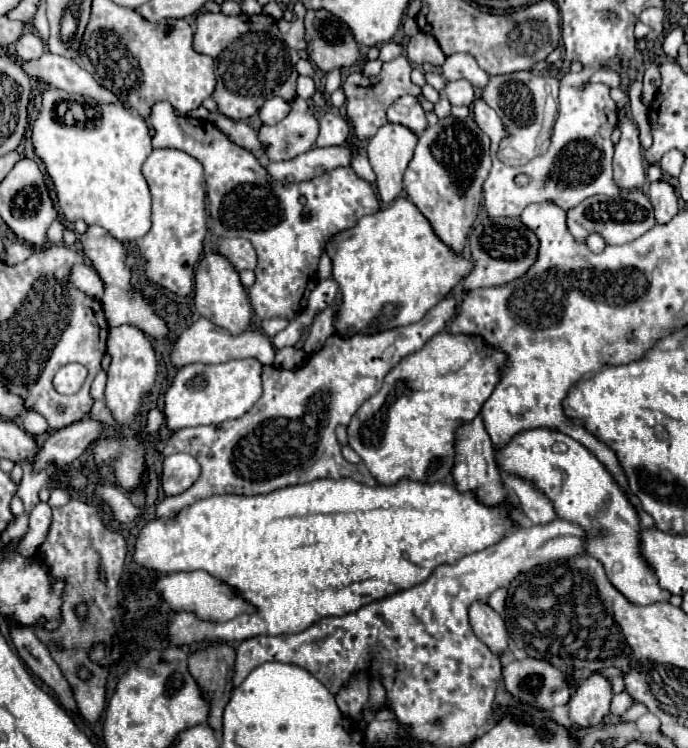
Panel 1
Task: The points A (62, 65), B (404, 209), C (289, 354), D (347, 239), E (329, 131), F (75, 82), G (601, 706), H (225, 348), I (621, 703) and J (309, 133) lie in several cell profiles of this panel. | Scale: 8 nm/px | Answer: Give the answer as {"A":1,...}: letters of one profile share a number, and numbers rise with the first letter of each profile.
{"A":1,"B":2,"C":3,"D":2,"E":4,"F":1,"G":5,"H":6,"I":7,"J":8}

